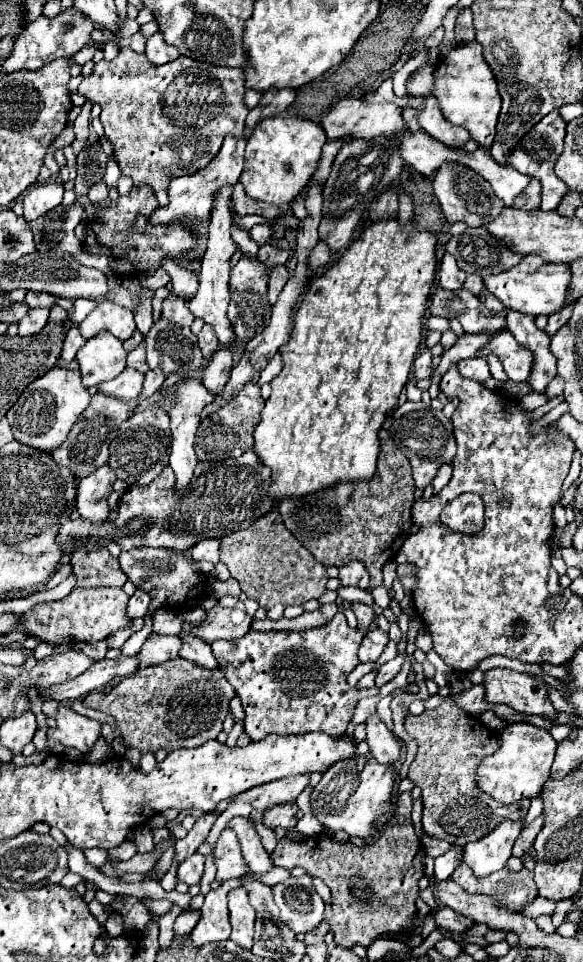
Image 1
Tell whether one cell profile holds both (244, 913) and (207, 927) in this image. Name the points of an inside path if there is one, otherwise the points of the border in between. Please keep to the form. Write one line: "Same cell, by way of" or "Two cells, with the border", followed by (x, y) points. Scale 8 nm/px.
Two cells, with the border (230, 939), (232, 927), (229, 921), (227, 895), (233, 889), (237, 889), (243, 886)

